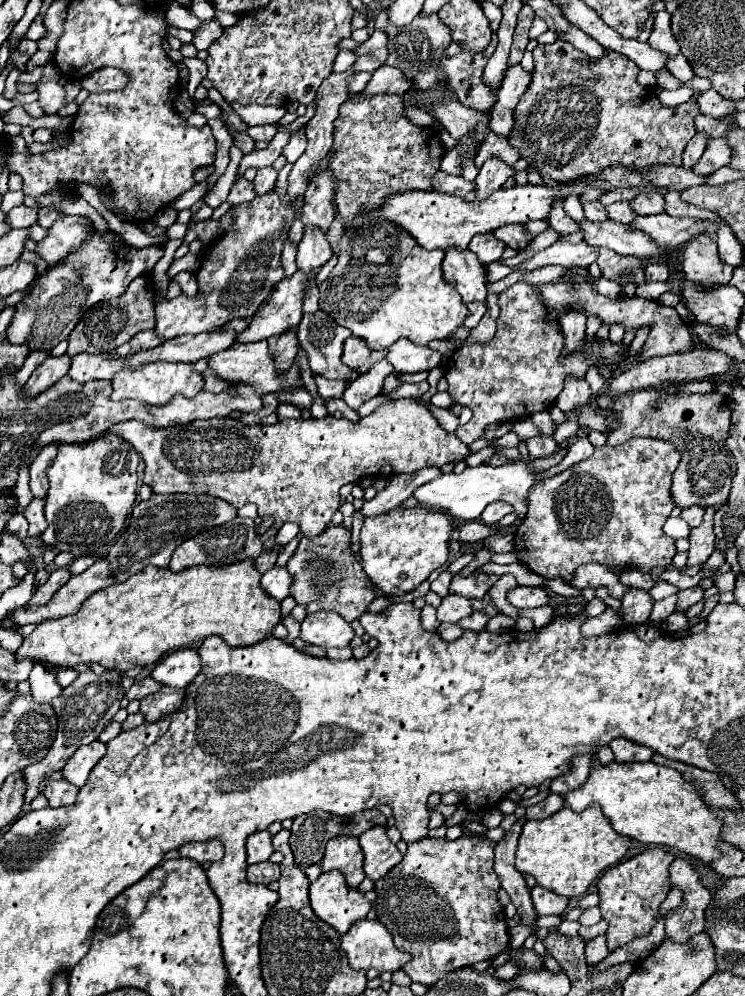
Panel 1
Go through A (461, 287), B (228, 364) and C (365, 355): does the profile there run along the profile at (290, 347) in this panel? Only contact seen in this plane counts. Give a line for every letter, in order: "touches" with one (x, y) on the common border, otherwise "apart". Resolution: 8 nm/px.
A: apart
B: touches (274, 359)
C: apart

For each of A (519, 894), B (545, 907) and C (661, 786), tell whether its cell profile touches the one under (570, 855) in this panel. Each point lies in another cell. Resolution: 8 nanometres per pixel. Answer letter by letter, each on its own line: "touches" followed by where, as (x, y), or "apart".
A: touches (515, 850)
B: touches (552, 891)
C: touches (605, 817)

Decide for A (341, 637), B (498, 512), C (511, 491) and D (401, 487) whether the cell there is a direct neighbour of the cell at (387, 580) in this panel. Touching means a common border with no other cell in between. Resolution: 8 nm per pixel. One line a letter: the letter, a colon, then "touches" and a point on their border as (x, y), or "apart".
A: apart
B: apart
C: touches (438, 508)
D: touches (383, 514)

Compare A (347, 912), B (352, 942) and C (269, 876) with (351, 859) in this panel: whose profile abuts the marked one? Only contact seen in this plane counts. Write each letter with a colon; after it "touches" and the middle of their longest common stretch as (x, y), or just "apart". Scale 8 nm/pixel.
A: touches (343, 877)
B: apart
C: apart

